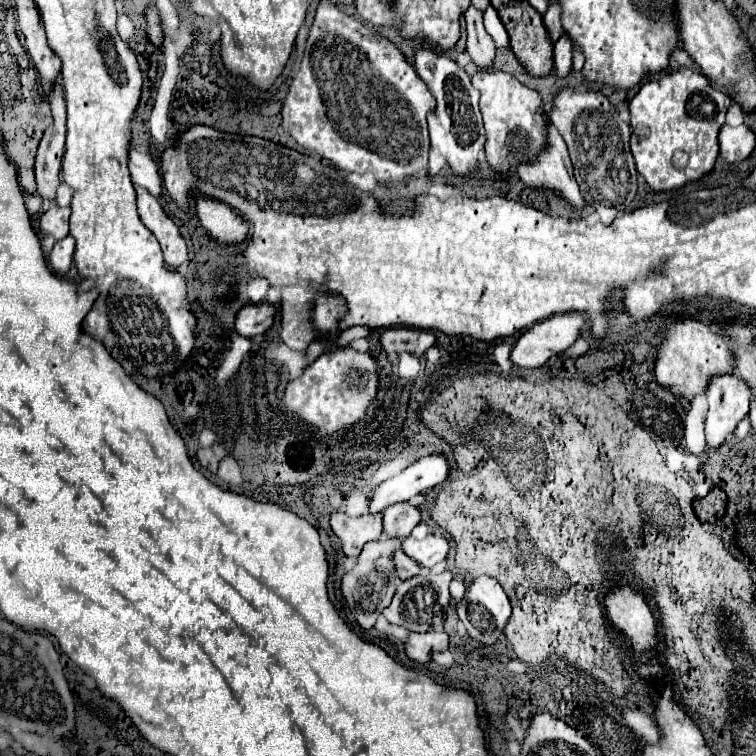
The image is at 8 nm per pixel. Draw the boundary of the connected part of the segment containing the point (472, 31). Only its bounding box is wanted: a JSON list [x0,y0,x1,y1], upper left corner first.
[464,6,496,68]

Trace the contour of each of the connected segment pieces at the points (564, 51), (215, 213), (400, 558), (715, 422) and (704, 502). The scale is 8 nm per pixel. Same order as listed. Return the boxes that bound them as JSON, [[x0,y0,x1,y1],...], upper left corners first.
[[554,34,572,78],[196,196,248,244],[394,550,420,580],[706,374,750,448],[692,486,726,522]]

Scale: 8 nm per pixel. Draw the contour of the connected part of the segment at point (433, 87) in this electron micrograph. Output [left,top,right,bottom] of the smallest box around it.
[414,46,484,176]

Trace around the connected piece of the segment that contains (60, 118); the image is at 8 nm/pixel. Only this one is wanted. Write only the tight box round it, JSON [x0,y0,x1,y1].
[36,82,66,198]

